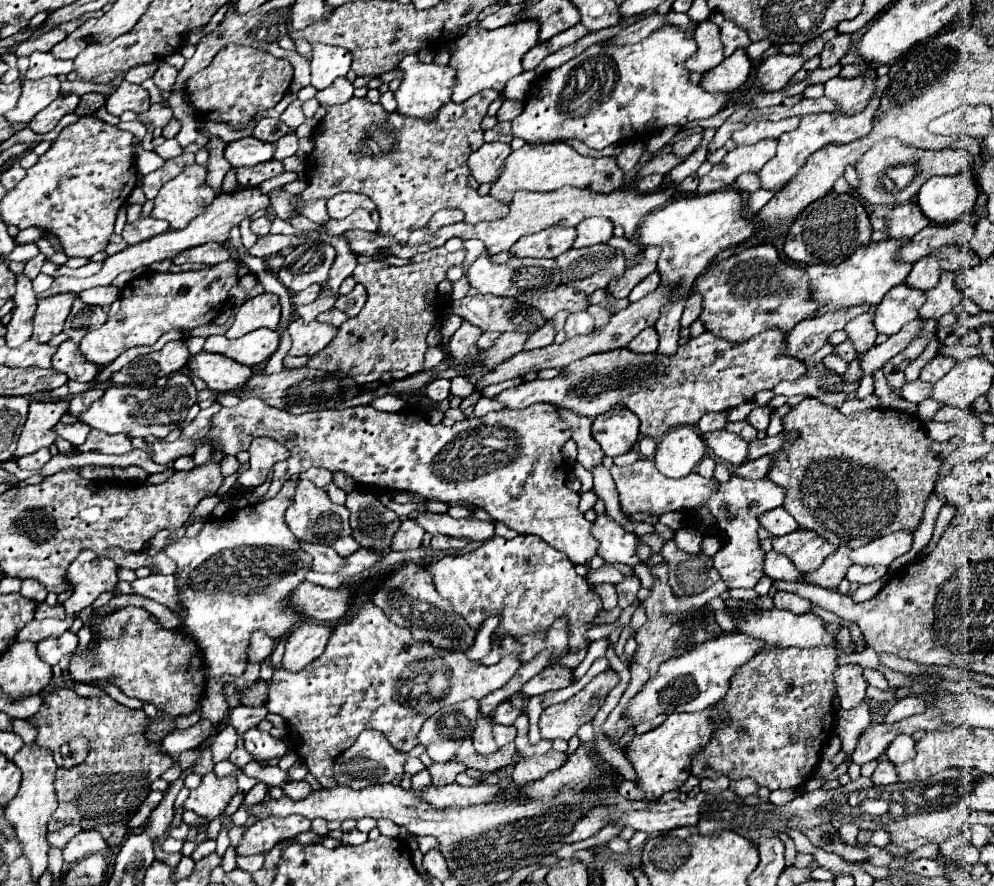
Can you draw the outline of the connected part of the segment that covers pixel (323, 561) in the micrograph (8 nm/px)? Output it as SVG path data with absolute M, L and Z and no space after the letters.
M301 542L301 546L313 556L313 572L337 572L345 564L345 558L341 558L331 546L307 542Z

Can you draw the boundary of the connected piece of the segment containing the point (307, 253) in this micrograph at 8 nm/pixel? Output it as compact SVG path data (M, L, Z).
M301 244L285 256L285 264L277 278L291 294L305 290L311 284L325 284L337 252L331 244Z

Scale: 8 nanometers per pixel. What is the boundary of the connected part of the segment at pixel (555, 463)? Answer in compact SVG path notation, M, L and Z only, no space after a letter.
M249 396L241 400L237 408L223 408L213 416L209 436L221 444L225 454L237 456L247 450L255 436L269 436L283 444L291 456L273 467L273 480L267 494L261 500L273 498L281 486L295 474L309 470L311 466L327 468L329 472L347 472L361 486L375 486L381 490L409 490L435 500L467 500L477 508L483 508L497 522L507 524L519 534L535 534L549 546L567 554L573 564L589 564L597 554L599 542L591 536L591 522L579 512L577 492L565 486L565 460L561 446L571 438L569 426L559 422L557 408L553 404L531 404L525 410L499 410L483 418L469 418L453 426L433 426L421 416L403 412L379 412L371 405L345 408L345 410L322 409L293 416L285 410L269 408L263 400Z

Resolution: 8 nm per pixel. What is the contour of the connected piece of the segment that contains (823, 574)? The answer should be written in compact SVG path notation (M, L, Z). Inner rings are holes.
M839 546L837 552L833 556L829 556L819 570L807 574L805 578L811 584L817 584L821 588L837 588L839 582L845 578L849 566L853 564L851 558L849 558L849 554L851 554L849 546Z

